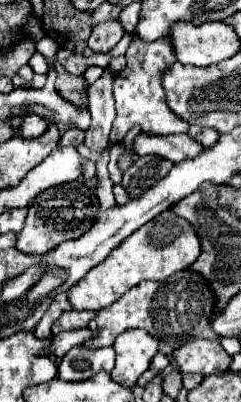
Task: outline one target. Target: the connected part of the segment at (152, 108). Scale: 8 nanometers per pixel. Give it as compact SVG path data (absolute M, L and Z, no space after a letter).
M133 36L127 52L127 66L115 76L115 110L117 118L113 122L113 130L109 134L111 144L121 144L127 130L133 124L139 124L143 132L165 136L165 134L185 134L189 130L187 122L183 122L179 116L175 116L165 102L165 92L161 86L161 74L175 62L173 46L167 38L159 38L155 42L145 42L137 36Z

